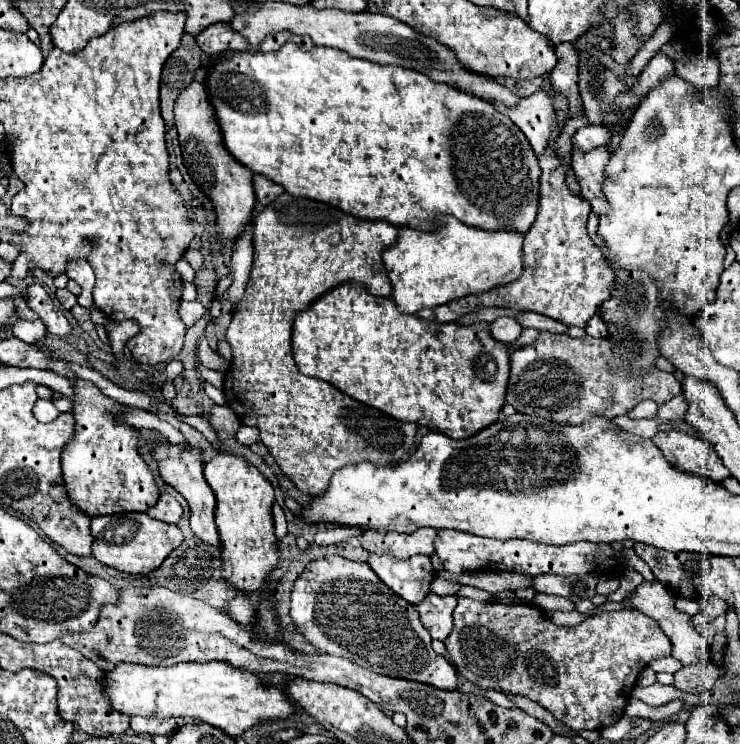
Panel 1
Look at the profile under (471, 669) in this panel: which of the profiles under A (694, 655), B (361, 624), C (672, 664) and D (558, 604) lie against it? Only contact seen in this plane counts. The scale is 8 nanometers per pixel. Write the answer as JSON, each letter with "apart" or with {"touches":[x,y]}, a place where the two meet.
{"A":{"touches":[656,621]},"B":{"touches":[454,667]},"C":{"touches":[659,658]},"D":{"touches":[538,607]}}

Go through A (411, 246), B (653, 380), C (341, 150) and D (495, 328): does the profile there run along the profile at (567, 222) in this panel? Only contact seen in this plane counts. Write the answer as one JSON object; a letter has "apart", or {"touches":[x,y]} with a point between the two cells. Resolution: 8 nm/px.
{"A":{"touches":[487,291]},"B":{"touches":[552,332]},"C":{"touches":[538,196]},"D":{"touches":[519,323]}}

